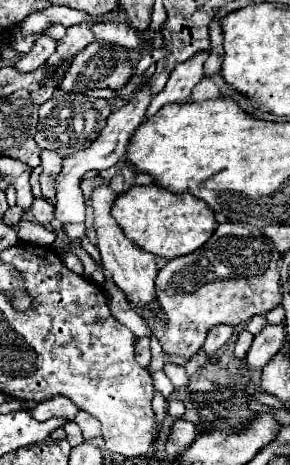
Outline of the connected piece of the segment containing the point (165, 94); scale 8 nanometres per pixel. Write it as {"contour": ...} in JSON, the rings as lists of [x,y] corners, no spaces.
{"contour":[[[198,52],[196,56],[192,56],[190,60],[182,62],[180,66],[174,68],[174,72],[170,74],[166,86],[162,92],[158,92],[148,110],[146,110],[146,116],[154,116],[164,104],[170,104],[170,102],[186,102],[192,94],[192,88],[204,78],[202,76],[202,66],[208,58],[208,52]]]}

